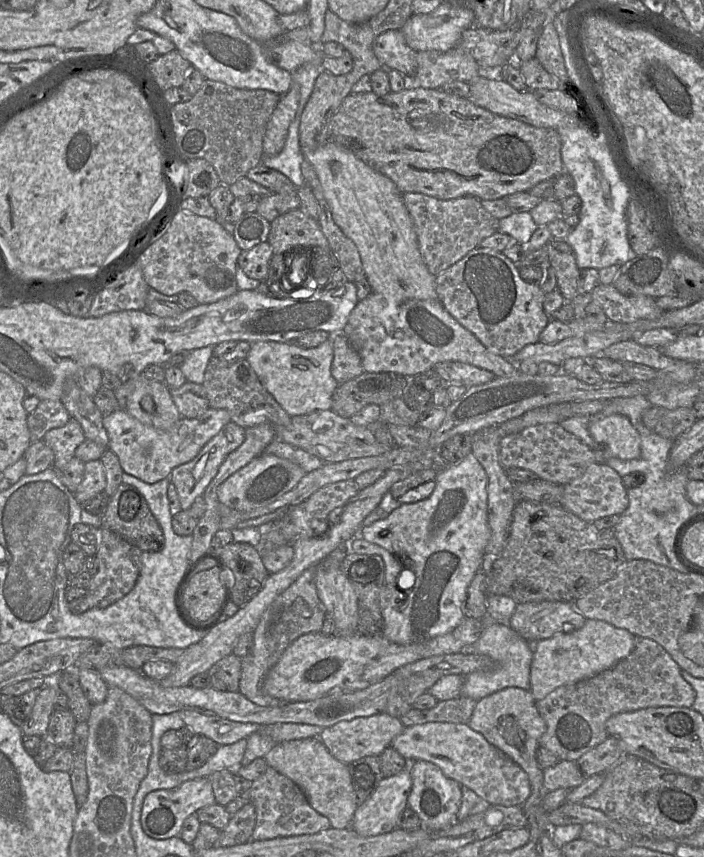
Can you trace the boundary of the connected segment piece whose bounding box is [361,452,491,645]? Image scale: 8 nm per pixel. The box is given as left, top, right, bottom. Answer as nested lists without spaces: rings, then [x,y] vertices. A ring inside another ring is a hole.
[[[471,452],[467,454],[459,464],[447,466],[447,468],[442,468],[438,471],[435,489],[428,498],[415,503],[401,504],[387,518],[378,520],[369,526],[363,527],[361,530],[361,537],[363,539],[370,543],[377,544],[396,555],[401,559],[403,565],[408,567],[408,571],[411,571],[414,574],[413,585],[406,590],[399,590],[397,586],[391,587],[386,584],[385,580],[383,581],[379,592],[379,603],[383,618],[383,636],[396,644],[408,645],[425,642],[454,630],[465,617],[463,605],[466,600],[466,591],[475,574],[482,568],[486,546],[489,542],[490,536],[491,530],[488,525],[487,515],[487,474],[480,462]]]

